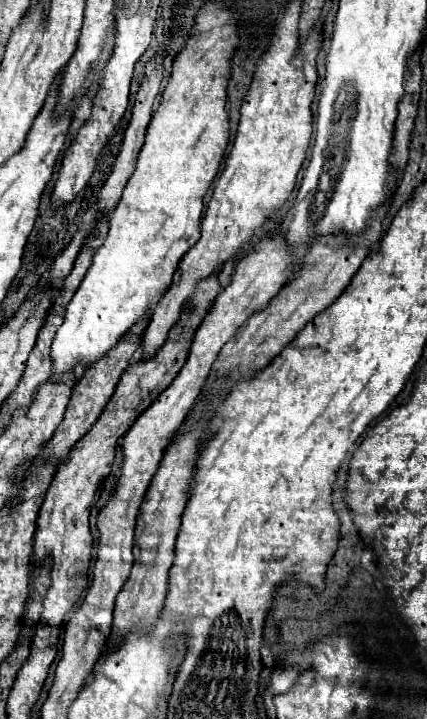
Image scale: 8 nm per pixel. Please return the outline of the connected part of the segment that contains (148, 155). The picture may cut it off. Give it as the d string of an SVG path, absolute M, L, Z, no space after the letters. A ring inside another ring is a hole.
M205 3L197 13L197 27L193 37L185 45L185 51L177 55L169 83L163 89L161 103L153 113L147 129L145 145L141 147L137 167L129 177L123 197L115 211L109 215L109 231L105 243L95 251L93 265L81 281L77 293L67 305L65 321L57 329L51 345L53 373L51 383L61 383L67 373L81 373L107 355L129 329L149 319L151 307L157 305L173 281L173 273L179 267L183 255L199 241L199 223L203 211L203 197L219 171L225 147L229 143L229 117L225 113L227 81L229 81L229 55L233 55L235 19L223 3Z

